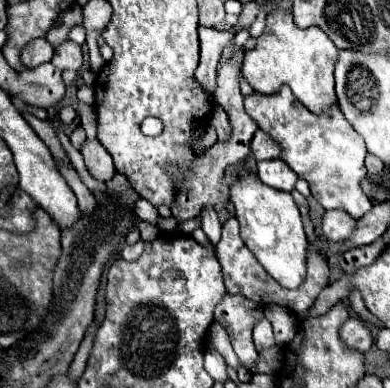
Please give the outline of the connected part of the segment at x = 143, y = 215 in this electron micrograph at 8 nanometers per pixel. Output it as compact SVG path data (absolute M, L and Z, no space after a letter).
M147 200L139 202L139 206L137 206L137 214L139 214L139 218L141 218L141 220L145 220L145 222L149 222L149 224L157 226L159 212L157 212L157 208L155 208L155 206L151 206Z

